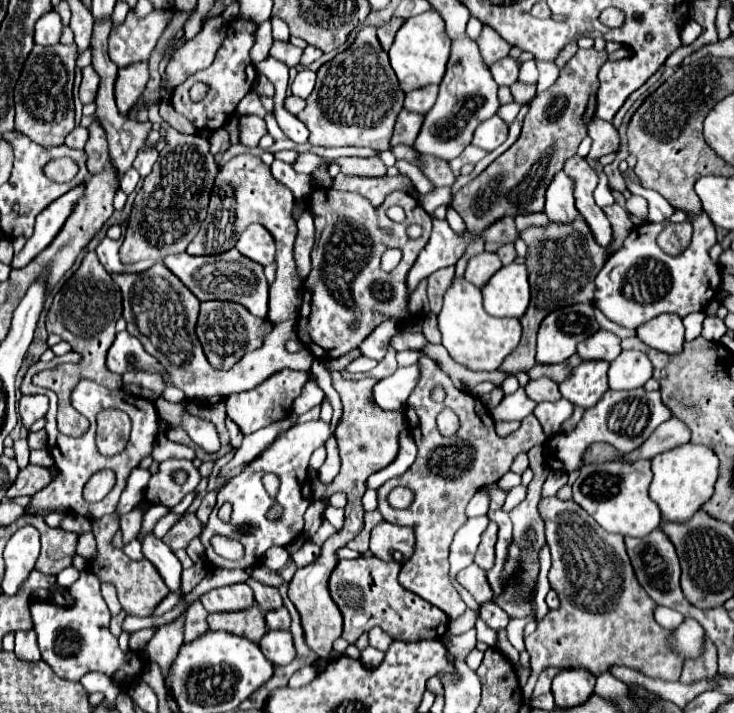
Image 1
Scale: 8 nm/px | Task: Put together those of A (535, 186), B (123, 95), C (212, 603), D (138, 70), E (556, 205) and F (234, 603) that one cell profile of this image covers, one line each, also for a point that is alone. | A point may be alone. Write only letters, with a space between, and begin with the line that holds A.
A
B D
C F
E

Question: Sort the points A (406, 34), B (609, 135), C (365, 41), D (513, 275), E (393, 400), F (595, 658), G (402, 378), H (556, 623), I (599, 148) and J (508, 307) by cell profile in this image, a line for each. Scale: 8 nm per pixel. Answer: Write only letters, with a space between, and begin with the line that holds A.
A
B I
C
D J
E G
F H

